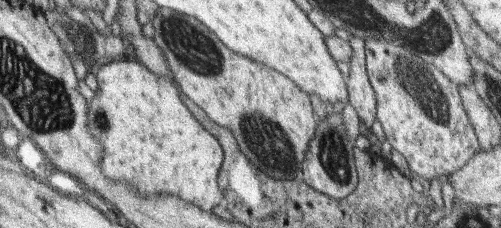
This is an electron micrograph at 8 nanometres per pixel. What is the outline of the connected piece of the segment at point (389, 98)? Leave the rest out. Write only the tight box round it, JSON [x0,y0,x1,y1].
[365,39,480,180]

